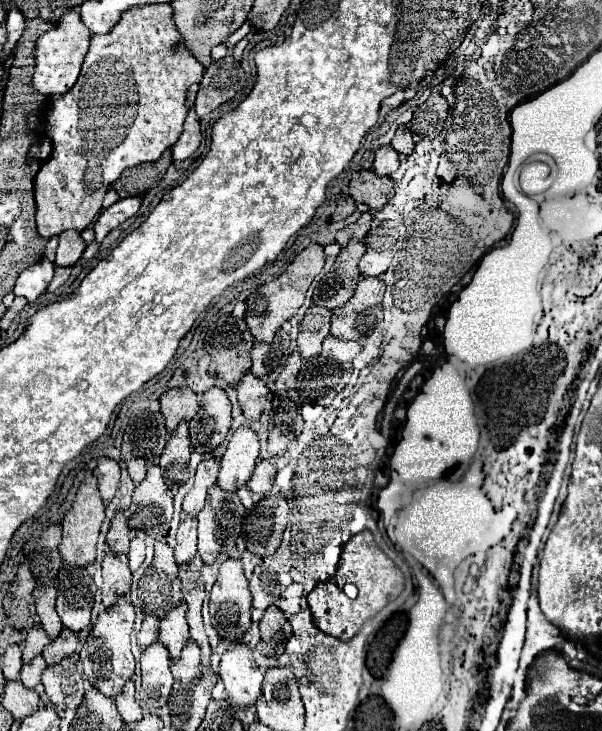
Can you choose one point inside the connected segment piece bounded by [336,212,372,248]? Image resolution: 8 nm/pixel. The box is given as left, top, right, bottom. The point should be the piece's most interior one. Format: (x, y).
(357, 231)

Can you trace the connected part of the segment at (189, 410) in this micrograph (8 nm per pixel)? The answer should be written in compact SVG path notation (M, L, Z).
M172 388L160 396L160 412L166 420L168 432L174 432L182 420L190 422L198 408L198 398L192 390Z

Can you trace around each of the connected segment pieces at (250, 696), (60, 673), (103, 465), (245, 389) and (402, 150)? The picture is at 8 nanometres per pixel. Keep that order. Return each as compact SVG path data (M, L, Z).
M232 646L224 652L218 674L228 698L240 708L250 708L262 696L262 672L246 646Z
M76 656L62 660L62 664L54 668L46 668L42 676L42 684L56 712L66 710L66 708L76 710L78 704L82 704L86 678Z
M100 458L98 460L98 468L96 468L96 478L98 478L100 498L102 498L104 504L108 504L114 498L116 484L120 480L120 466L118 466L118 462L114 462L110 458Z
M248 372L244 376L244 380L236 386L236 392L238 392L238 404L240 404L246 420L248 422L258 422L260 414L264 410L264 404L268 400L266 398L268 388L264 386L264 382Z
M398 126L396 136L394 136L394 140L390 142L390 146L392 146L398 154L404 154L404 156L412 154L412 150L414 150L414 140L412 140L410 128L408 128L408 126Z

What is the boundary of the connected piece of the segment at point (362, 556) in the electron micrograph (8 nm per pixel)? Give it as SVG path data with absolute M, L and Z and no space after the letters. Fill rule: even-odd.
M362 530L344 544L334 578L318 582L316 588L308 594L308 604L312 610L314 624L322 632L332 634L340 640L348 640L360 630L360 626L368 618L372 618L378 610L382 610L392 600L392 596L400 596L402 590L404 590L402 572L382 550L378 550L370 530Z

